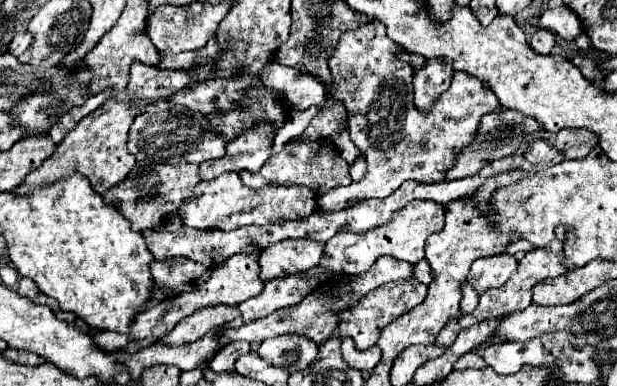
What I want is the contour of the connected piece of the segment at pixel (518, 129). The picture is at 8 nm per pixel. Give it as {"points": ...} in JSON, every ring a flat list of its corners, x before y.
{"points":[[501,109,497,113,487,113,479,121,479,129,477,129,471,145,465,147,465,151,459,157,455,157,455,165,445,173,447,179,461,179,461,177,467,177,467,175,475,175,487,163,517,153,517,149,527,141,527,135,531,135,539,129,543,129,543,127,539,125,539,121,535,117,523,115,519,111]]}

